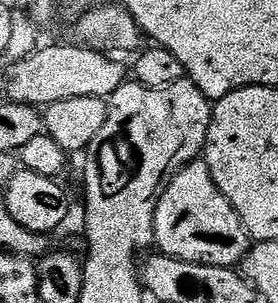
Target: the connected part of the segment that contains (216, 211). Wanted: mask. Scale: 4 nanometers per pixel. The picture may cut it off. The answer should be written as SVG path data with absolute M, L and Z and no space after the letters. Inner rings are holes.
M204 160L184 166L161 192L153 217L153 241L168 258L204 266L236 267L244 263L251 249L249 233L243 228L235 208L219 192Z

